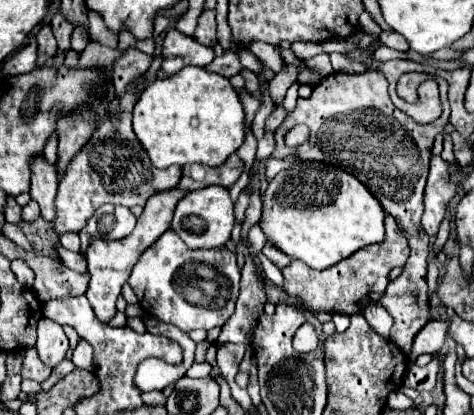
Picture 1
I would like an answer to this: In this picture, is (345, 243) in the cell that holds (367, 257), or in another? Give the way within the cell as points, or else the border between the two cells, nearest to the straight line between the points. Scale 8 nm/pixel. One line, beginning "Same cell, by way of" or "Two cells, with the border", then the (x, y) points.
Two cells, with the border (316, 270), (330, 268), (346, 260), (349, 256), (355, 255), (355, 252), (358, 252), (361, 248), (371, 247), (383, 242), (386, 232), (385, 222)

